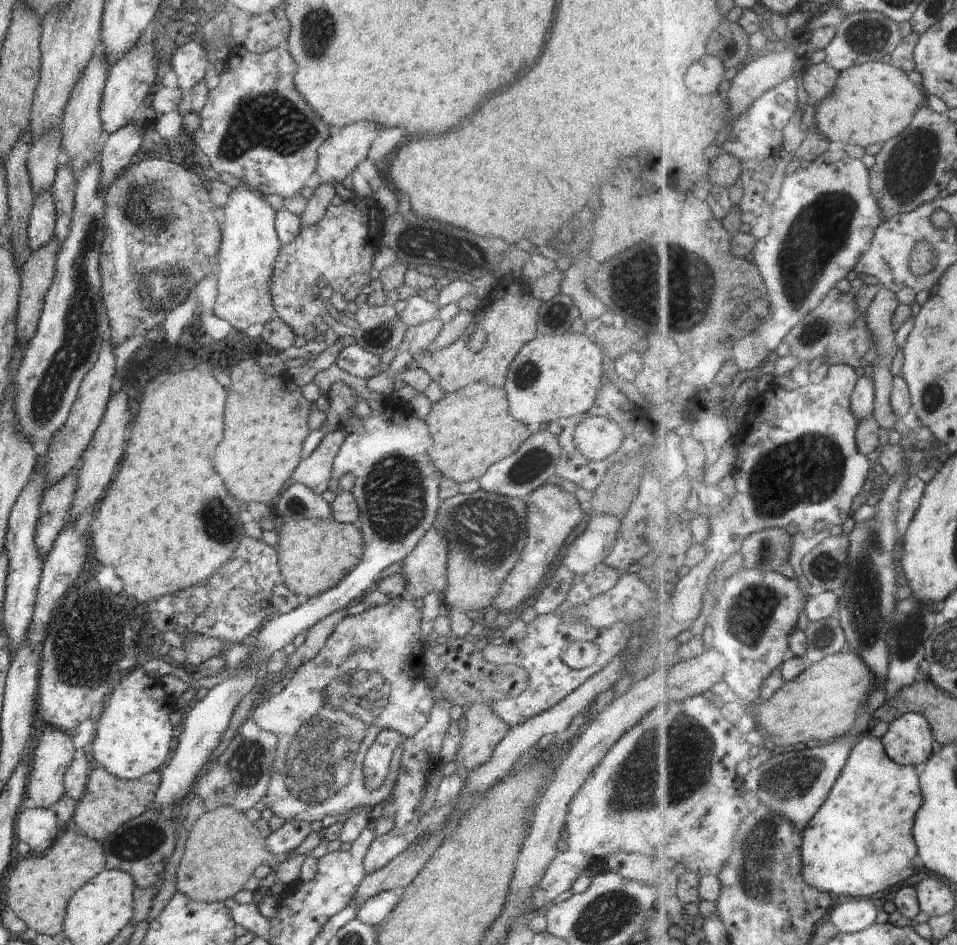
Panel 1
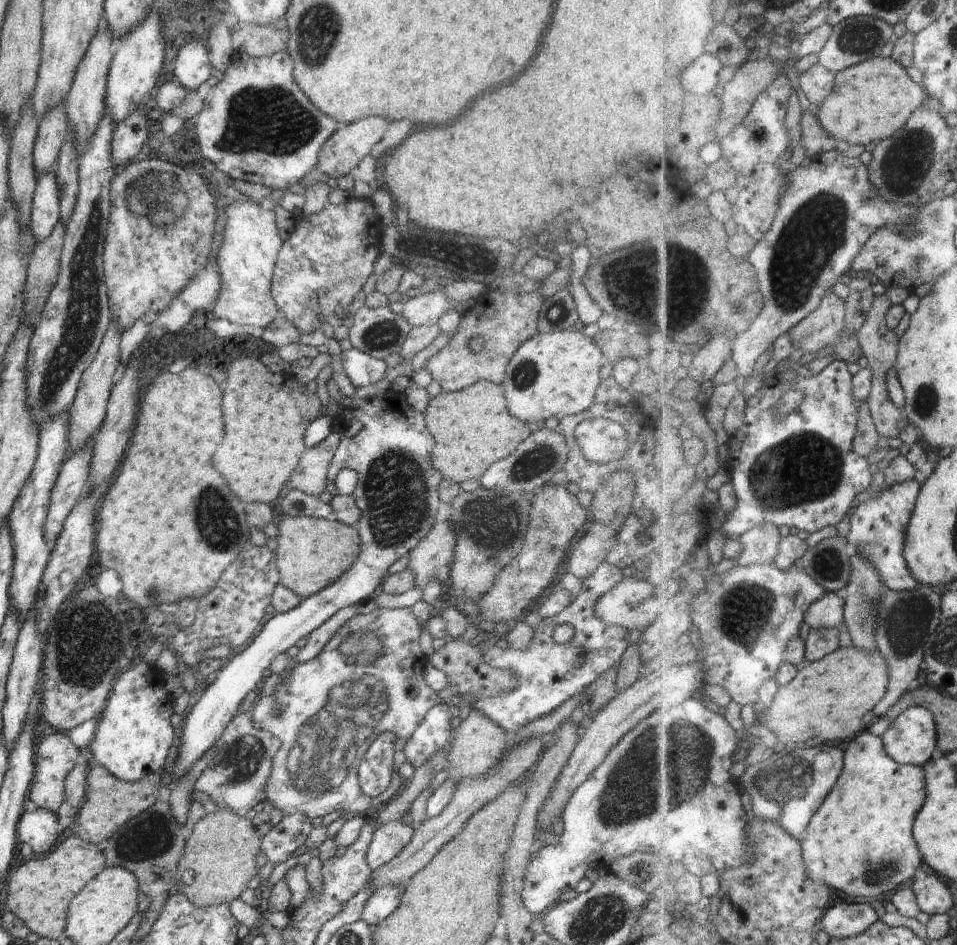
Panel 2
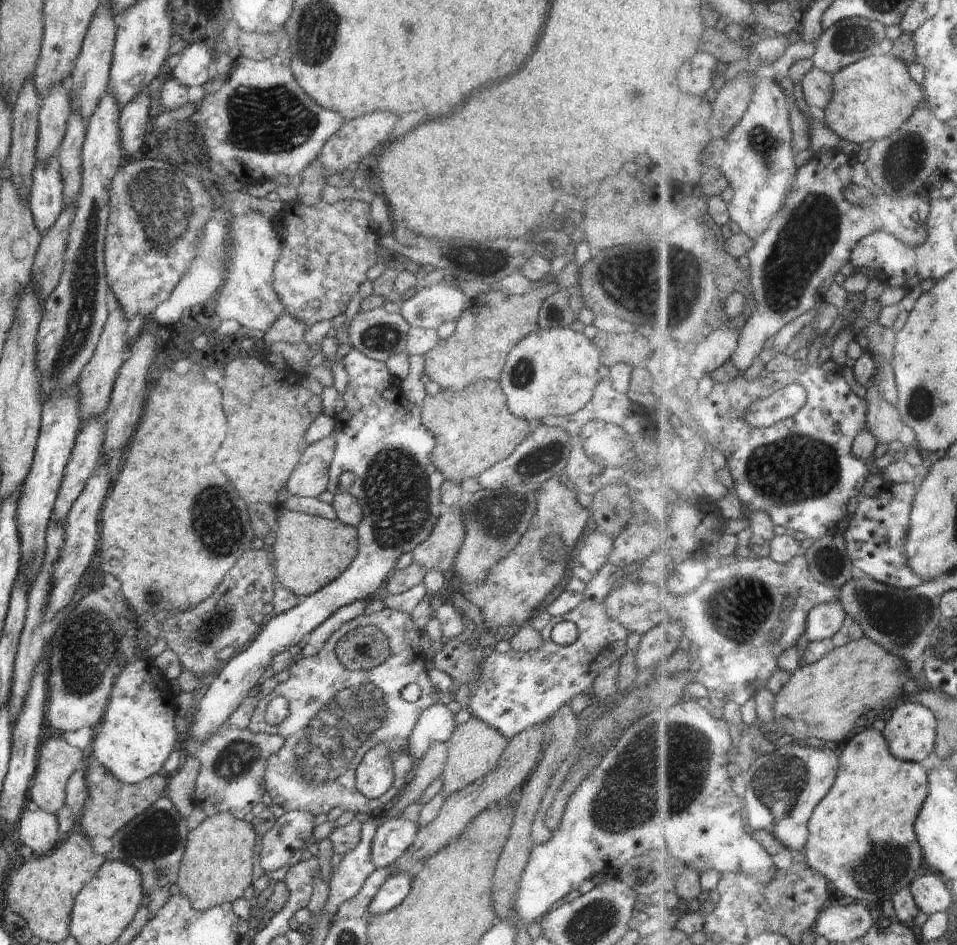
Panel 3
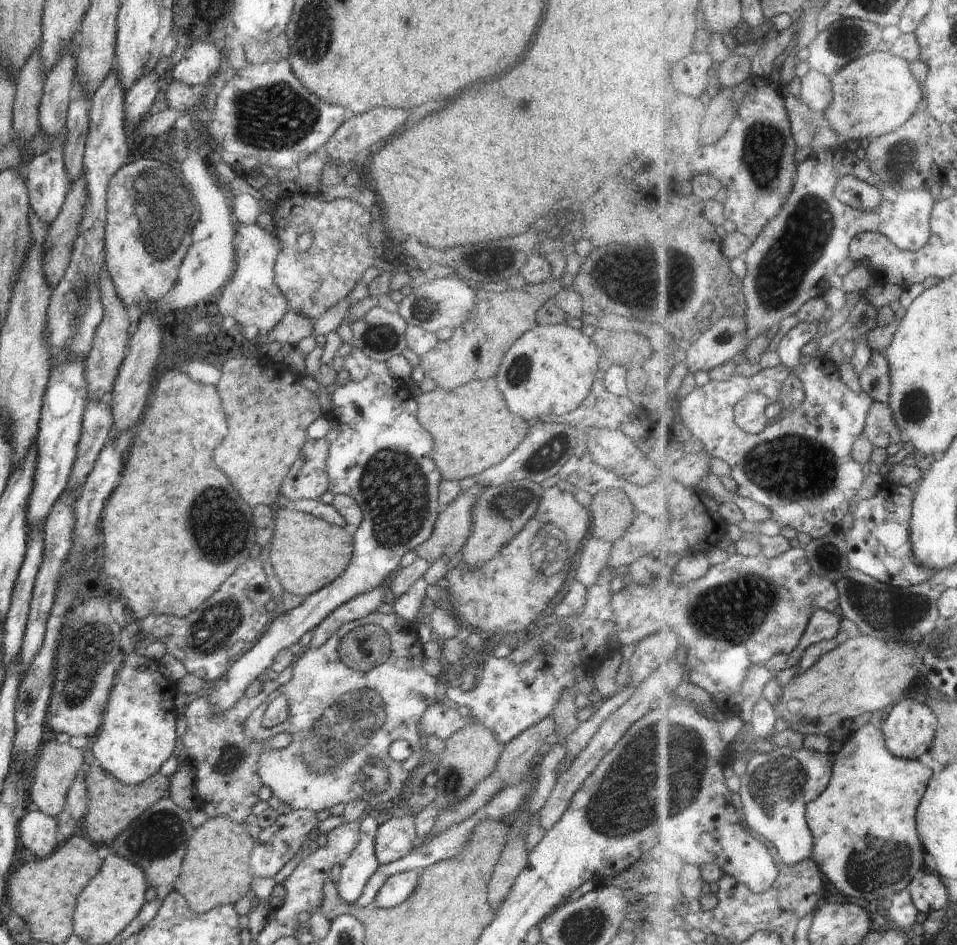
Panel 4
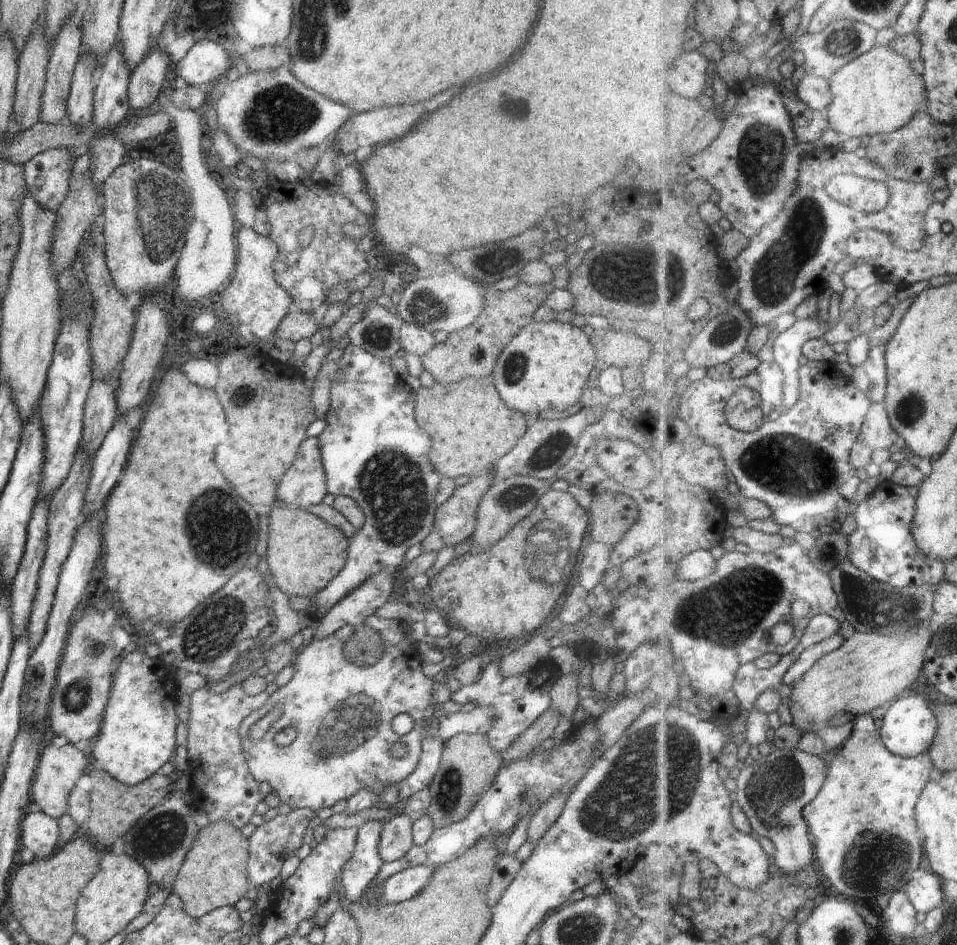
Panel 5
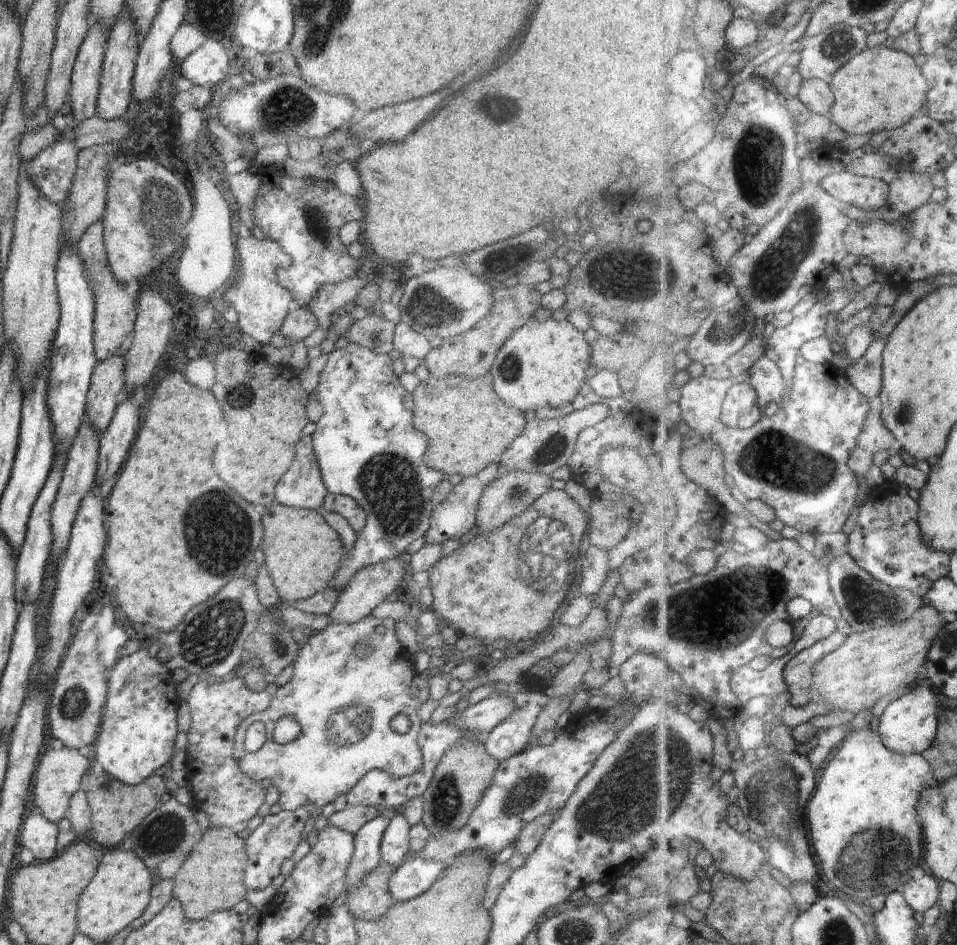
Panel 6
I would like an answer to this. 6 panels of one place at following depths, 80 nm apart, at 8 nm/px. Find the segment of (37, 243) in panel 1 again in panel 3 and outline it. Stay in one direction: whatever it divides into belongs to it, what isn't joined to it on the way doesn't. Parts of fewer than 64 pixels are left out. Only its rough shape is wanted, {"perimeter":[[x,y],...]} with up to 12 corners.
{"perimeter":[[56,156],[37,160],[29,209],[42,235],[62,209]]}

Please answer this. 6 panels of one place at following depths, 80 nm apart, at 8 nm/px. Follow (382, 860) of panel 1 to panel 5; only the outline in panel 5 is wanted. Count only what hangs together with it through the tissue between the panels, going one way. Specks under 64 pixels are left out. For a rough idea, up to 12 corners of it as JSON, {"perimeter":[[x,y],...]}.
{"perimeter":[[399,813],[384,822],[379,855],[402,858],[414,845],[413,821]]}

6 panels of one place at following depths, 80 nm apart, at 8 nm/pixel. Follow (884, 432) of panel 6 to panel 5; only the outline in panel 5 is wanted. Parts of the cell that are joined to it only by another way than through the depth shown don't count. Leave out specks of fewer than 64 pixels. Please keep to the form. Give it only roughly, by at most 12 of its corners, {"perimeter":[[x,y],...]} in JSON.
{"perimeter":[[885,402],[871,406],[861,440],[890,450],[903,436],[893,427]]}

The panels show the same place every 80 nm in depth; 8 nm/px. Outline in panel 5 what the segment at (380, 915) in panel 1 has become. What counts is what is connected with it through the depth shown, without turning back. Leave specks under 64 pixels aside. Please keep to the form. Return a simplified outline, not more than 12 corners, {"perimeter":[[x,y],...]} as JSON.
{"perimeter":[[416,865],[382,882],[379,902],[397,905],[422,890],[436,866]]}

